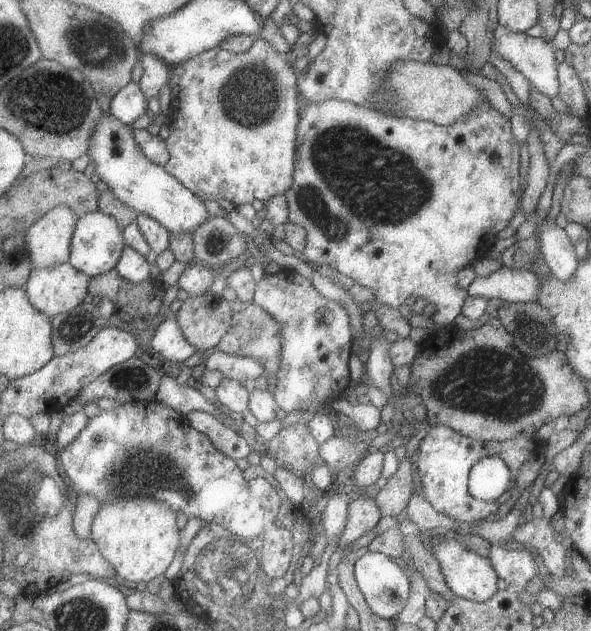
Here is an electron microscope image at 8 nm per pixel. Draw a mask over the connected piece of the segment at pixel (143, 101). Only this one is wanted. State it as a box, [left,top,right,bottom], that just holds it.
[110,81,149,125]

